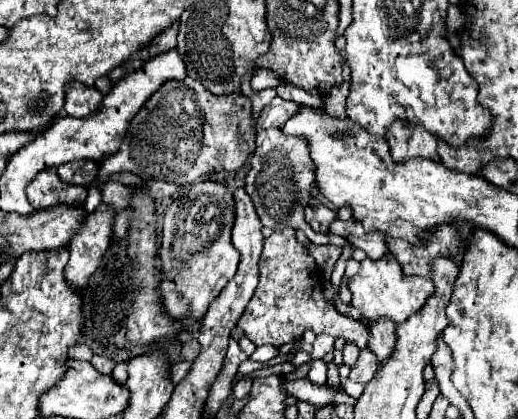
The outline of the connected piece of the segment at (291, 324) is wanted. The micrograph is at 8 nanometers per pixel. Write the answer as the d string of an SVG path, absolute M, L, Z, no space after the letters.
M276 230L272 236L264 238L264 250L260 256L260 284L240 316L238 326L256 346L292 344L298 342L306 330L314 330L316 334L330 334L332 338L342 336L348 344L356 344L360 350L368 348L368 328L338 312L336 306L324 298L322 289L314 258L296 240L294 230Z

